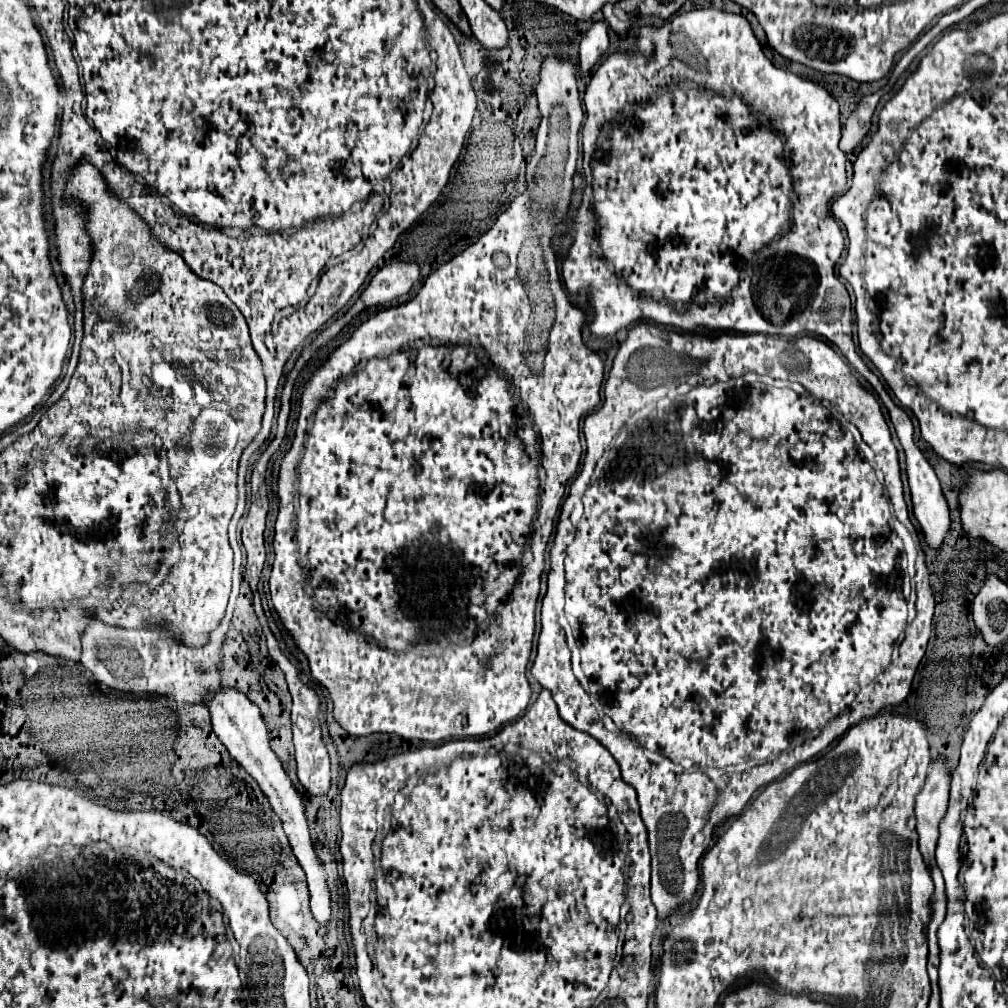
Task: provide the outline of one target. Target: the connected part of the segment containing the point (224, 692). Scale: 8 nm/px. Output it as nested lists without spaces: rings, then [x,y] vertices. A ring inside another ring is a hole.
[[[219,688],[215,696],[205,696],[205,706],[211,712],[213,732],[217,734],[221,744],[227,748],[231,758],[255,778],[255,782],[259,784],[263,794],[269,798],[269,804],[271,804],[273,812],[281,818],[283,830],[285,830],[285,834],[289,838],[289,844],[291,844],[291,850],[293,850],[295,858],[299,860],[299,864],[301,864],[301,868],[305,870],[305,876],[307,876],[307,884],[309,884],[309,892],[311,892],[311,914],[319,922],[321,928],[327,928],[327,924],[331,920],[331,892],[329,892],[329,884],[327,884],[327,872],[323,868],[321,858],[315,852],[313,838],[309,834],[309,824],[307,824],[307,816],[305,816],[303,798],[295,790],[291,778],[287,776],[287,772],[281,764],[281,760],[275,756],[275,752],[269,746],[267,722],[261,714],[259,706],[253,704],[237,688]]]

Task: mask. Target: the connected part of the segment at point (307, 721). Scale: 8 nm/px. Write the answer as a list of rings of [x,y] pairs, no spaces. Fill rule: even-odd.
[[[253,598],[253,606],[255,606],[255,612],[257,612],[259,622],[261,622],[261,626],[263,626],[263,634],[265,634],[265,638],[267,638],[269,656],[271,656],[271,658],[279,664],[279,668],[283,670],[289,692],[291,692],[293,744],[295,748],[295,758],[297,758],[297,776],[299,776],[299,782],[301,782],[311,794],[327,792],[331,787],[330,760],[332,760],[332,758],[329,757],[326,744],[323,742],[323,738],[321,738],[321,720],[319,720],[319,718],[321,718],[321,702],[319,702],[319,696],[317,696],[317,692],[315,692],[311,686],[307,686],[307,684],[303,684],[303,682],[299,680],[299,672],[297,672],[295,664],[281,652],[279,642],[277,642],[277,638],[273,636],[273,632],[269,630],[267,618],[265,618],[265,614],[263,614],[261,598]]]

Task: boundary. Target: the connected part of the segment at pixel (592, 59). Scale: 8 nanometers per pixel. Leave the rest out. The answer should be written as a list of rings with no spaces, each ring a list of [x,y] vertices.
[[[595,20],[591,28],[585,32],[579,48],[579,58],[581,58],[581,72],[589,72],[601,54],[609,46],[609,36],[607,36],[607,24],[605,20]]]

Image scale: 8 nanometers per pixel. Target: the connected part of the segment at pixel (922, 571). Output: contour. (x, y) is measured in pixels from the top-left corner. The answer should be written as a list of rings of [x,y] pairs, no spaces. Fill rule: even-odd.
[[[637,324],[629,330],[627,340],[621,344],[613,360],[613,368],[605,382],[605,402],[601,410],[585,418],[582,431],[589,448],[586,450],[583,467],[573,479],[566,499],[569,508],[574,508],[575,516],[580,518],[570,518],[576,528],[575,538],[565,534],[563,526],[557,524],[557,534],[551,548],[547,592],[542,600],[542,628],[531,674],[543,688],[553,694],[561,718],[573,728],[597,738],[619,762],[623,780],[637,790],[641,818],[649,834],[651,898],[657,906],[659,918],[665,918],[671,910],[689,902],[697,892],[697,864],[703,852],[709,848],[713,828],[717,824],[721,824],[729,816],[739,814],[751,800],[755,790],[771,784],[779,776],[787,774],[791,768],[811,760],[811,756],[827,748],[835,738],[845,734],[859,720],[871,718],[881,708],[905,700],[917,666],[926,654],[931,636],[935,598],[929,586],[929,570],[925,560],[916,562],[922,549],[919,538],[913,538],[917,536],[917,530],[909,520],[907,504],[903,498],[897,448],[893,446],[891,430],[881,412],[881,404],[874,394],[867,392],[859,384],[847,362],[827,342],[819,338],[781,338],[777,344],[777,336],[749,334],[701,338],[693,334],[679,334],[667,328],[663,328],[661,332],[649,324]],[[893,510],[899,518],[896,532],[892,527]],[[903,630],[907,630],[907,636],[899,646],[899,658],[893,662],[893,670],[885,668],[881,680],[873,684],[873,680],[881,672],[881,664],[885,660],[891,662],[893,644],[897,642]],[[761,656],[777,658],[771,660],[773,666],[763,666],[765,662],[761,660]],[[711,770],[717,770],[719,778],[707,774]]]

